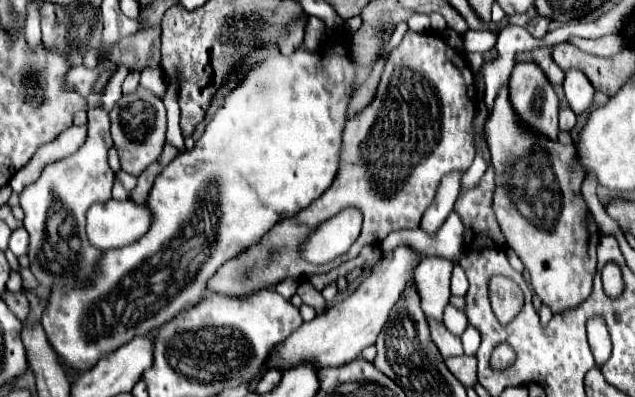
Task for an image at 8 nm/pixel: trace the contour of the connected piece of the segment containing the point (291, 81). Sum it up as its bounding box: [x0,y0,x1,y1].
[43,37,355,373]

